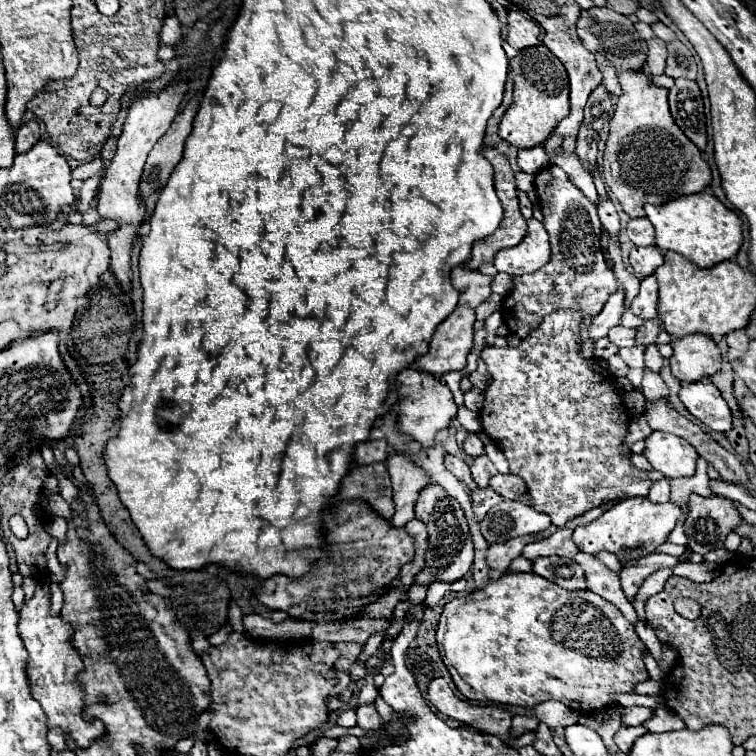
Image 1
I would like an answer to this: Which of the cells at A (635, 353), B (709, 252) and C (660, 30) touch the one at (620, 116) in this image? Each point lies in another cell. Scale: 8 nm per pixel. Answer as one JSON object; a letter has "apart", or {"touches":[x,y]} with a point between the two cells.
{"A":"apart","B":{"touches":[669,201]},"C":"apart"}

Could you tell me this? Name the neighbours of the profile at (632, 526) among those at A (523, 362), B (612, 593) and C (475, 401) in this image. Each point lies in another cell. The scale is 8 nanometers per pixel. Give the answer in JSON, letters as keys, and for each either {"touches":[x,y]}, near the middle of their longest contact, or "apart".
{"A":{"touches":[631,496]},"B":{"touches":[587,553]},"C":"apart"}

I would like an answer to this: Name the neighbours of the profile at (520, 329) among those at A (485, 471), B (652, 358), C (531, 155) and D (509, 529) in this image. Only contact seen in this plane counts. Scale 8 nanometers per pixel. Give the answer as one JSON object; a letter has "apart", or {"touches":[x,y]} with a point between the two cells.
{"A":"apart","B":"apart","C":{"touches":[542,170]},"D":"apart"}

